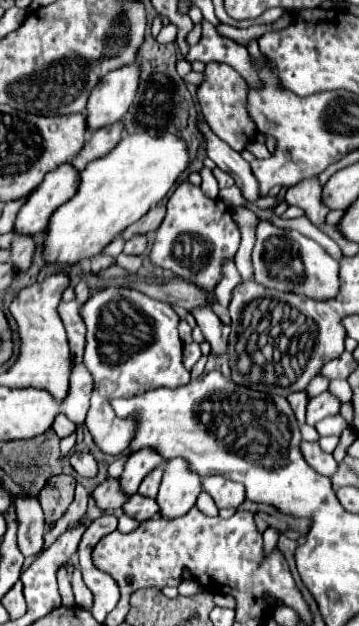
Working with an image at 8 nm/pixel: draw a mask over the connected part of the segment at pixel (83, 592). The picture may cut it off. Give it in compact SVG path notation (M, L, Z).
M75 568L73 570L73 594L75 594L75 604L89 610L89 606L93 606L93 596L91 596L91 590L85 586L83 578L81 578L81 572Z

